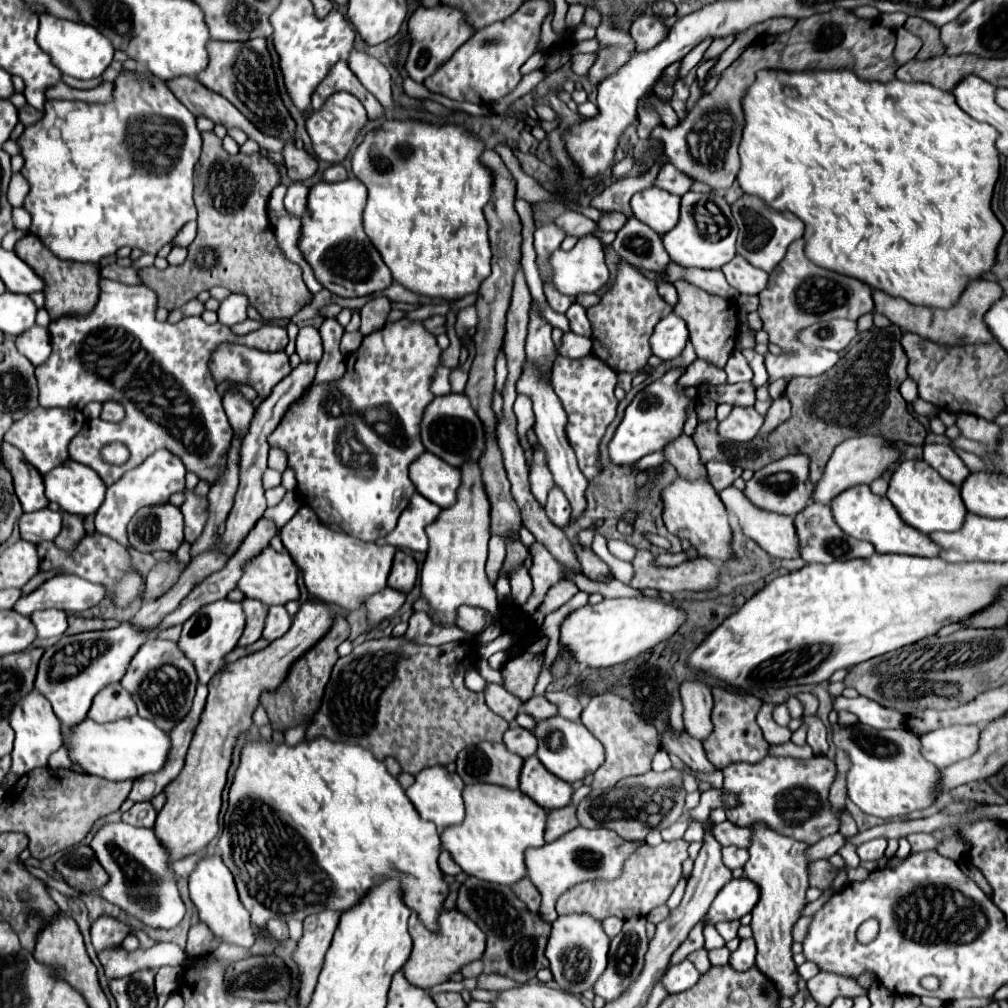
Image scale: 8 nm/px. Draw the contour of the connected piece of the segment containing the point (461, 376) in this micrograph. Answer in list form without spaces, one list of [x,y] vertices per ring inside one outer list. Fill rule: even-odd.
[[[452,370],[452,372],[450,372],[450,384],[452,384],[452,390],[454,390],[455,393],[464,392],[466,380],[468,380],[466,372],[462,372],[462,370]]]

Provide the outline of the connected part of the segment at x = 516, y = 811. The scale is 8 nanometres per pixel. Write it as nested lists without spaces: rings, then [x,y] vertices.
[[[468,784],[464,788],[466,820],[446,828],[440,838],[452,860],[468,874],[492,884],[512,886],[526,876],[524,850],[542,846],[546,812],[520,790],[508,790],[494,784]]]

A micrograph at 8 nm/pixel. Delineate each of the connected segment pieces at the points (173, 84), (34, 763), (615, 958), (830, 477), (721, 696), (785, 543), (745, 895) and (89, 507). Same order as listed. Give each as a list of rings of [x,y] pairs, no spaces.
[[[180,76],[176,80],[168,80],[166,86],[194,116],[206,116],[226,128],[240,128],[248,134],[248,138],[256,140],[260,148],[266,148],[268,152],[282,152],[284,140],[264,136],[264,132],[260,132],[252,122],[248,122],[248,118],[242,116],[226,98],[216,96],[216,92],[204,88],[196,78]]]
[[[34,690],[28,692],[28,696],[24,696],[24,700],[20,700],[20,704],[16,704],[16,708],[12,708],[10,726],[16,732],[16,740],[14,740],[14,750],[12,750],[12,766],[10,766],[8,774],[14,774],[14,778],[22,776],[34,768],[48,766],[50,754],[62,746],[60,722],[56,720],[48,700],[44,696],[40,696],[40,692],[34,692]]]
[[[642,916],[630,918],[624,924],[622,932],[610,944],[608,968],[594,984],[596,994],[602,996],[606,1002],[618,998],[642,972],[644,954],[648,950],[644,924],[646,924],[646,918]]]
[[[856,436],[850,440],[844,440],[832,454],[824,476],[820,478],[812,500],[822,502],[822,504],[830,504],[830,500],[834,496],[838,496],[840,492],[856,486],[856,484],[870,484],[876,478],[880,478],[884,472],[888,472],[896,460],[900,458],[900,450],[896,444],[888,444],[886,438],[878,438],[878,436]]]
[[[714,686],[714,708],[712,708],[712,736],[708,740],[702,740],[704,752],[708,760],[718,768],[726,768],[732,762],[760,762],[768,756],[768,742],[762,736],[760,726],[756,724],[756,714],[762,706],[762,702],[752,694],[742,694],[730,688]]]
[[[734,486],[722,490],[720,492],[720,500],[728,508],[728,512],[734,512],[742,532],[748,538],[752,538],[754,542],[758,542],[770,556],[776,556],[776,558],[796,558],[796,556],[800,556],[800,552],[798,552],[798,536],[796,536],[794,522],[792,522],[790,516],[780,516],[780,514],[774,514],[774,512],[762,512],[762,508],[756,508],[744,496],[744,492],[734,488]]]
[[[748,878],[730,880],[714,898],[708,910],[708,924],[722,920],[740,920],[756,906],[756,884]]]
[[[66,460],[44,476],[44,488],[50,502],[60,504],[64,512],[88,516],[94,514],[104,502],[106,484],[100,476],[74,460]]]

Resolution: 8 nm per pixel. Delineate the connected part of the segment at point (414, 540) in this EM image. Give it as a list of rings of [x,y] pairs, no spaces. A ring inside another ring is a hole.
[[[414,492],[408,508],[400,514],[396,528],[384,536],[378,538],[376,544],[390,544],[396,548],[408,548],[414,552],[426,552],[428,542],[426,542],[426,532],[424,528],[436,520],[436,516],[440,514],[440,506],[436,506],[434,502],[426,500],[422,494]]]

